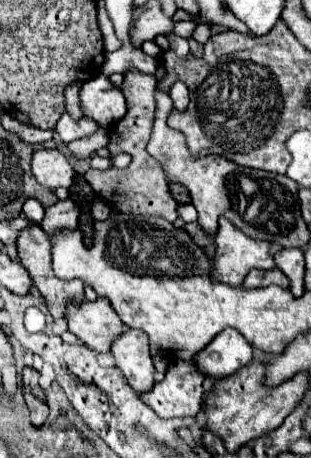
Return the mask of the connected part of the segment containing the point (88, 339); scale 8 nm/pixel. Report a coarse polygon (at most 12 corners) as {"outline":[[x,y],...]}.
{"outline":[[108,299],[68,305],[68,329],[108,353],[124,323]]}

